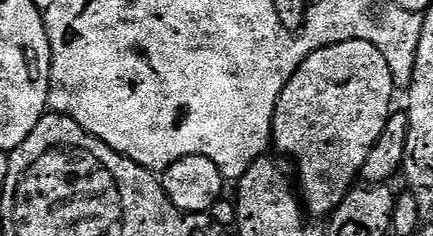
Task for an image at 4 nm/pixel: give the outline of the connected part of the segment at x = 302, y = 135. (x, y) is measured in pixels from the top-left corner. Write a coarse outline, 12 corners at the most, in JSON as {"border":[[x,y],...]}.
{"border":[[362,39],[313,48],[274,111],[313,218],[352,192],[394,112]]}

